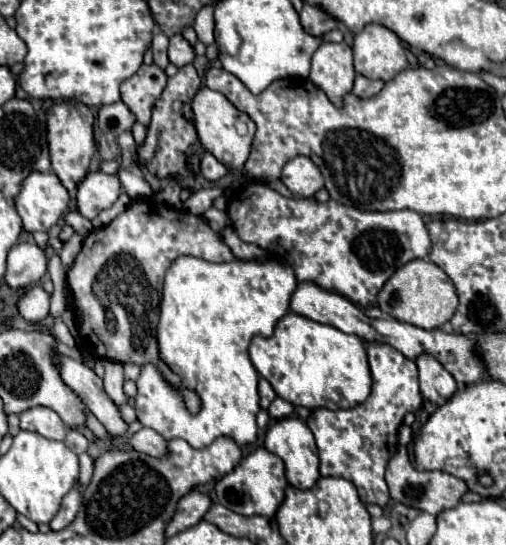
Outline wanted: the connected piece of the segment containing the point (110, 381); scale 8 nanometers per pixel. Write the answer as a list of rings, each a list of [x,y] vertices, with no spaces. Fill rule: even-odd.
[[[105,361],[105,377],[103,377],[103,387],[105,393],[109,395],[109,399],[115,405],[123,405],[127,403],[127,397],[123,393],[123,365],[115,363],[115,361]]]

